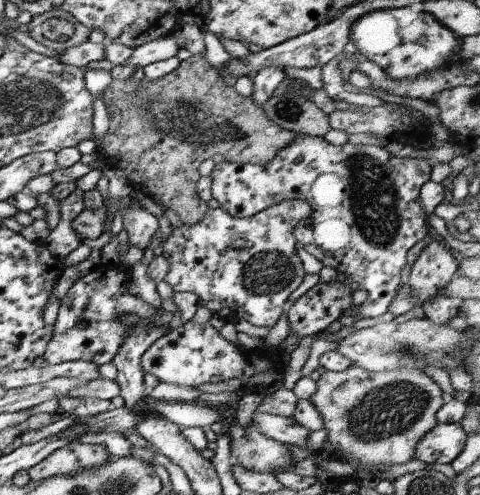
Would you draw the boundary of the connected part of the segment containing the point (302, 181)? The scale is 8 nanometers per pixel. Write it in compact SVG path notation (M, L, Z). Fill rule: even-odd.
M297 135L291 144L281 149L267 164L223 161L215 164L208 176L211 179L211 197L217 200L220 209L236 219L249 218L281 200L305 200L311 213L300 219L292 230L296 244L319 260L322 266L329 266L359 284L359 289L365 290L367 296L350 313L354 315L358 312L361 318L373 318L387 312L387 306L404 281L399 276L399 270L406 264L406 252L416 242L427 238L428 226L419 200L419 189L430 180L430 170L430 164L421 157L404 160L378 145L354 145L346 141L335 146L327 143L323 137Z

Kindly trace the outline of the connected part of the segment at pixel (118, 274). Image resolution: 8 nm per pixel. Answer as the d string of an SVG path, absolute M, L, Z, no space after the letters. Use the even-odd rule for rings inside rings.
M118 262L99 263L93 270L87 272L84 276L79 277L71 288L65 293L60 300L58 312L54 323L52 324L52 337L46 344L42 358L48 365L58 365L65 361L89 361L100 364L107 364L117 354L123 339L130 334L132 328L122 323L122 317L131 315L140 321L152 321L155 328L162 327L167 332L169 322L171 322L172 313L167 310L159 310L152 305L144 303L143 300L129 294L129 277L130 269L124 264Z

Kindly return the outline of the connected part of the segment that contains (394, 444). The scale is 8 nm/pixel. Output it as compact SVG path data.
M351 364L341 372L323 372L316 382L317 388L309 400L320 414L327 430L327 438L333 449L331 458L343 460L346 458L344 454L349 454L350 465L358 473L369 472L361 469L359 464L403 464L412 459L413 447L437 424L434 416L446 400L431 378L411 367L397 367L374 373Z

